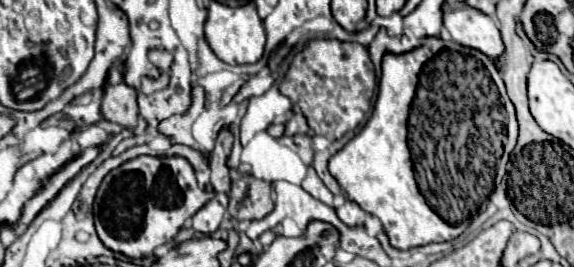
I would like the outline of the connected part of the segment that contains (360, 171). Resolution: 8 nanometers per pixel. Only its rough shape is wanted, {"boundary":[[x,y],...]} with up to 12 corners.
{"boundary":[[449,42],[383,56],[371,120],[329,160],[349,200],[401,250],[457,238],[479,202],[445,218],[409,162],[417,74]]}

